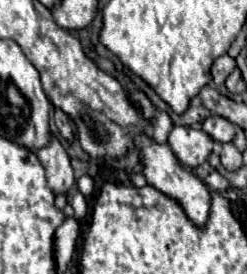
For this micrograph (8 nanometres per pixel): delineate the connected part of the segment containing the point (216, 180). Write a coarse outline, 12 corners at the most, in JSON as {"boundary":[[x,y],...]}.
{"boundary":[[211,172],[203,182],[217,192],[229,188],[219,172]]}

